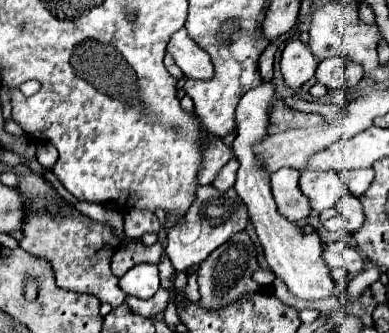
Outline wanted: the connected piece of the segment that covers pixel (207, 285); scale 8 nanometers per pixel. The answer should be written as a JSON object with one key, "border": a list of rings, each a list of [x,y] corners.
{"border":[[[246,232],[234,234],[226,244],[218,246],[202,264],[198,270],[198,286],[200,286],[200,306],[206,306],[208,310],[228,306],[236,300],[240,300],[248,292],[258,292],[258,284],[250,278],[252,272],[258,270],[256,262],[256,250],[252,240]]]}

